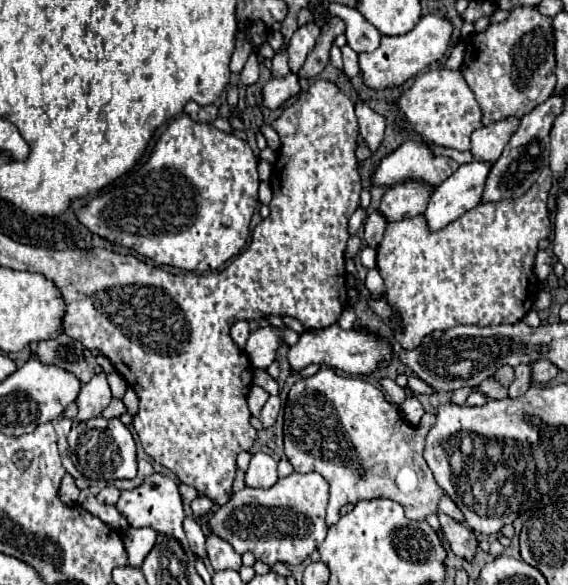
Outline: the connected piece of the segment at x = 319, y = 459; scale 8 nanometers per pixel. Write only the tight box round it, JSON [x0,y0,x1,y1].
[283,367,477,559]

